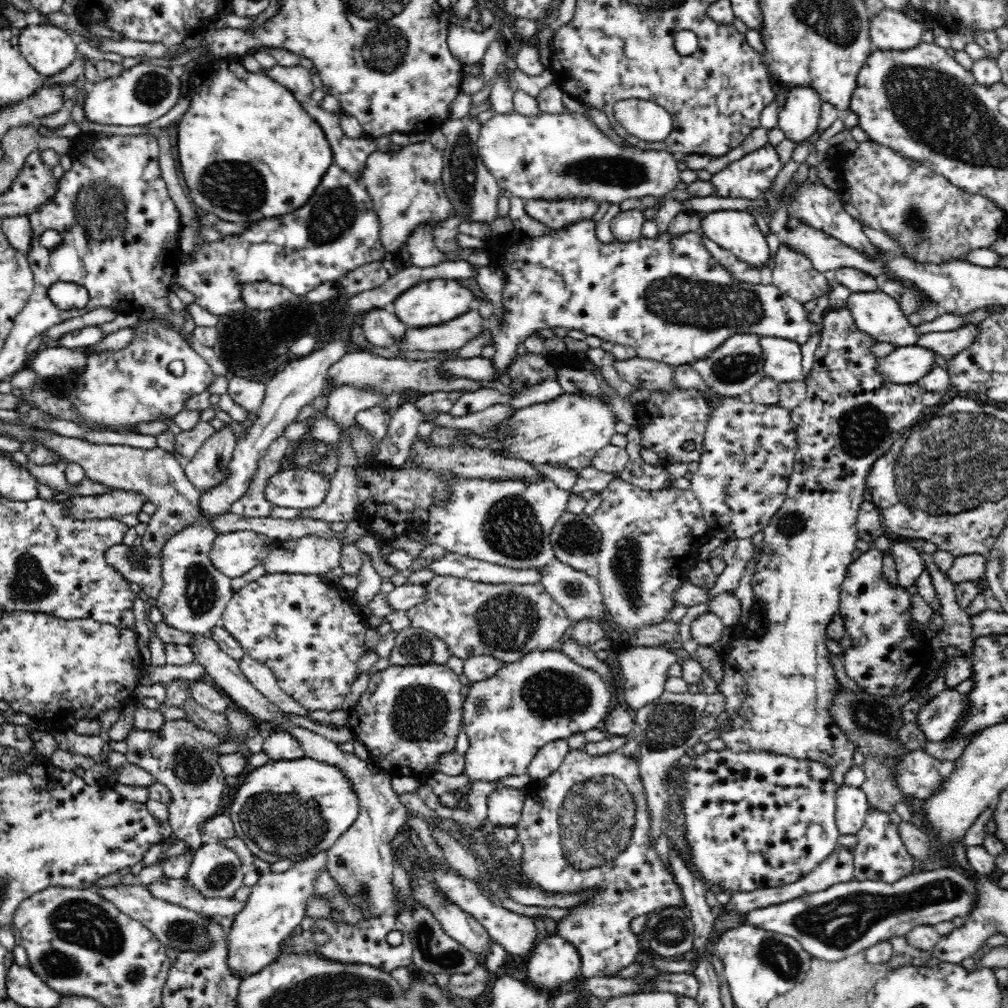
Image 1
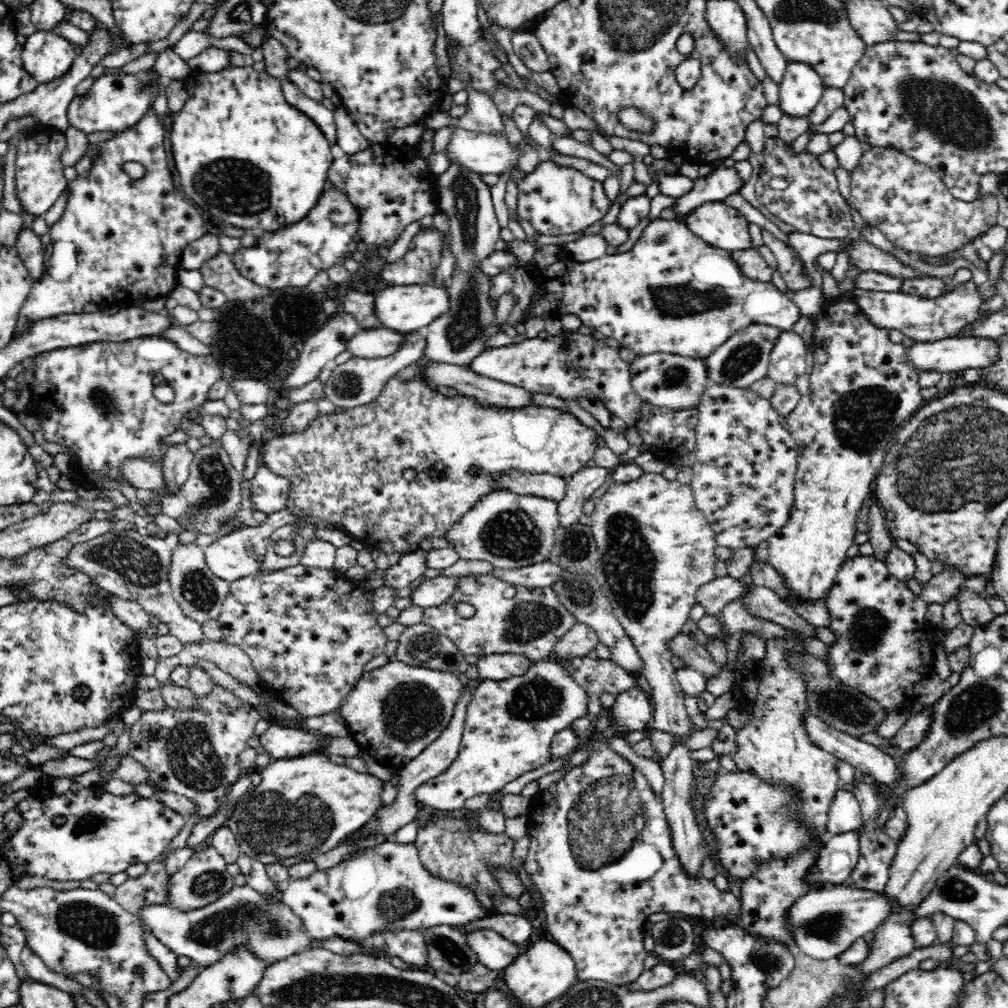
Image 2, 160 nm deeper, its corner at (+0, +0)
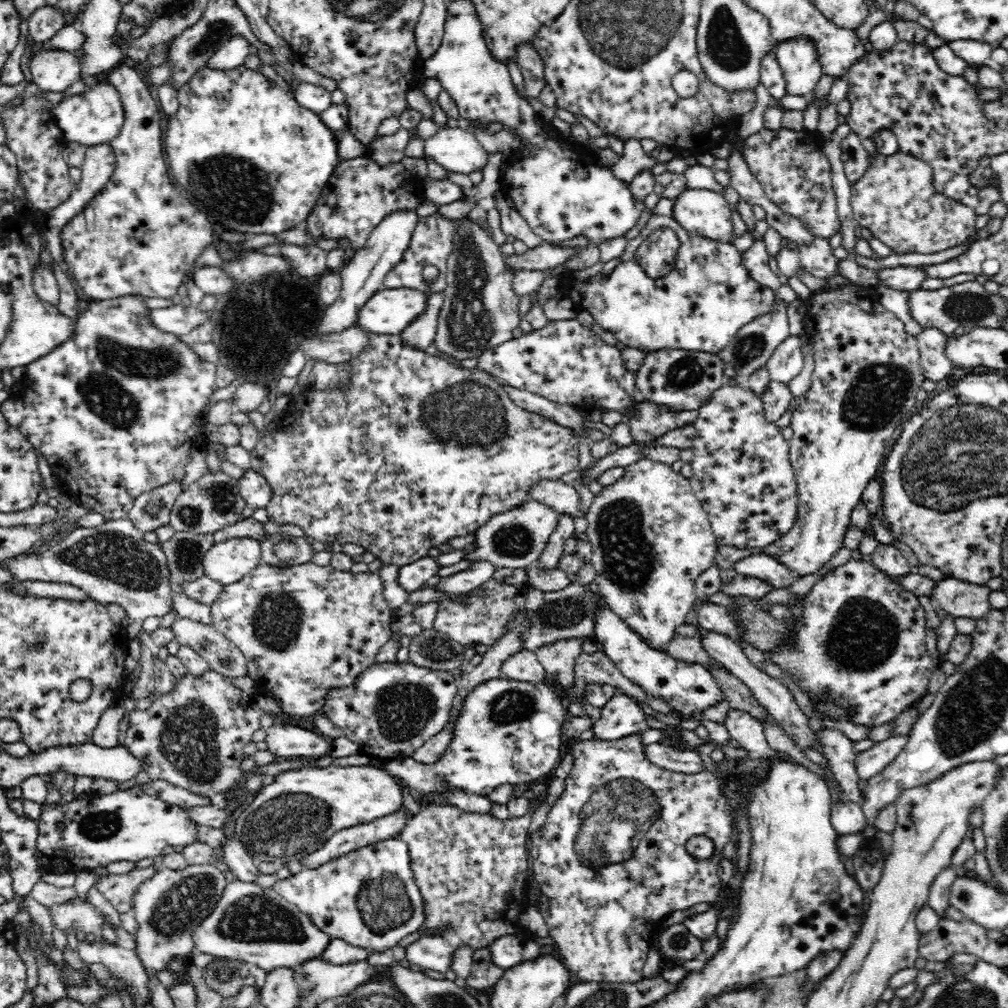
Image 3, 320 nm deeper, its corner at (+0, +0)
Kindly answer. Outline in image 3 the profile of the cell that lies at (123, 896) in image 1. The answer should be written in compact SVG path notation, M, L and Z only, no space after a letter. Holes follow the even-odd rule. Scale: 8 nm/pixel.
M237 879L227 883L214 910L196 925L194 950L212 954L216 959L246 960L248 965L256 964L265 972L278 966L293 969L309 960L324 957L329 953L327 946L334 939L274 889L264 889L256 883Z

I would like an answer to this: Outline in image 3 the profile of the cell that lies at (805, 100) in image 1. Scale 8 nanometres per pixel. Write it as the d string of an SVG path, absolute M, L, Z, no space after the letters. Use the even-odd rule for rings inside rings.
M805 34L780 40L775 58L786 80L788 94L810 98L823 76L815 40Z

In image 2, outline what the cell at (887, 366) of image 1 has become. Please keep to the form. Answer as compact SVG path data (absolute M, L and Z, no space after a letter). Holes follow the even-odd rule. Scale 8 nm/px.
M951 337L934 342L918 341L907 352L909 362L920 370L939 370L945 373L956 373L974 368L985 369L999 359L999 344L997 340L986 337Z

